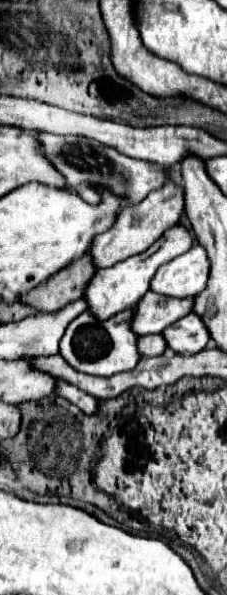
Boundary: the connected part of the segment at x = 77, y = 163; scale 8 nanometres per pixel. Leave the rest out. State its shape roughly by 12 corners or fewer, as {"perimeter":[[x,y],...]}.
{"perimeter":[[32,133],[68,185],[88,203],[90,185],[142,201],[162,169],[86,137]]}

